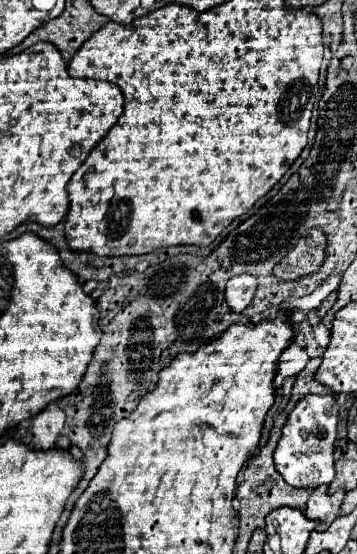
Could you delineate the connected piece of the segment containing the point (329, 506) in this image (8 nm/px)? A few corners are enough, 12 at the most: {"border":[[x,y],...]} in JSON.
{"border":[[318,486],[304,510],[306,518],[330,524],[340,508],[328,486]]}

